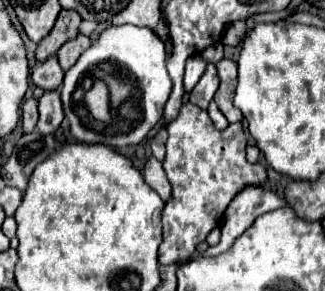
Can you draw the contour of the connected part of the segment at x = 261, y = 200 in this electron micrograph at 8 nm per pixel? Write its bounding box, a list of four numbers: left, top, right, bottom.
[202,187,286,257]

